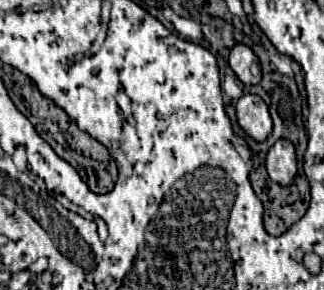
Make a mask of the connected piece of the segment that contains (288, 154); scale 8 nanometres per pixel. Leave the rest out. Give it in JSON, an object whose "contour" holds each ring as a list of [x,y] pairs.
{"contour":[[[287,139],[275,141],[275,145],[267,153],[267,173],[279,185],[291,185],[297,173],[295,147]]]}

